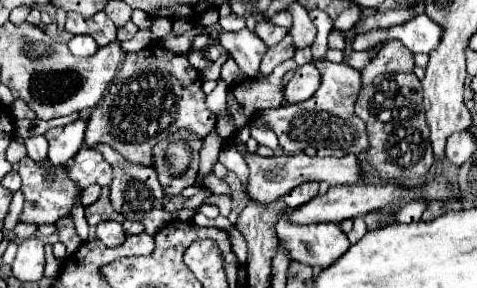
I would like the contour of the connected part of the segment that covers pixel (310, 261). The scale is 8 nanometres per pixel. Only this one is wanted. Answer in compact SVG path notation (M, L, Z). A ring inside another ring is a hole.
M287 217L277 221L279 243L289 251L291 259L301 261L311 267L329 267L337 261L347 249L349 239L335 223L317 223L317 225L289 225Z

